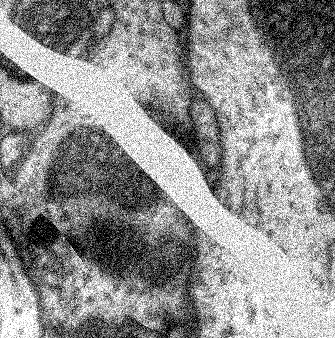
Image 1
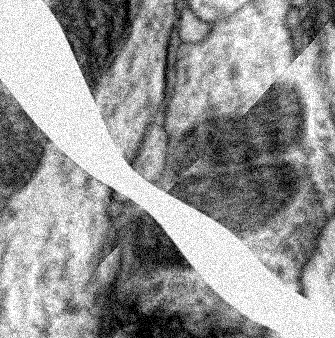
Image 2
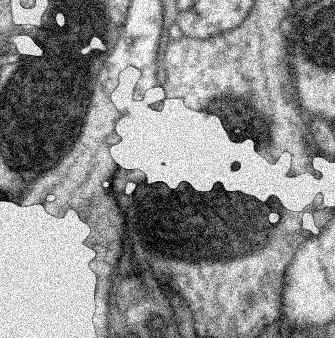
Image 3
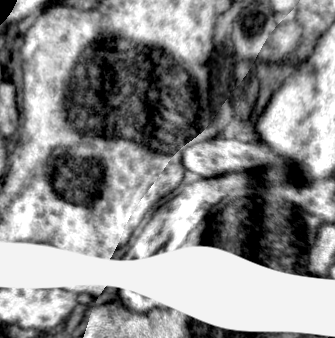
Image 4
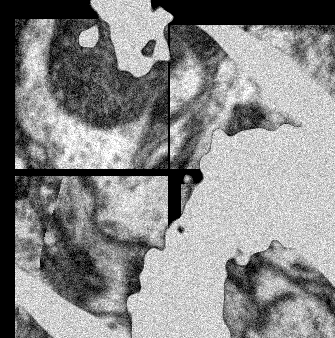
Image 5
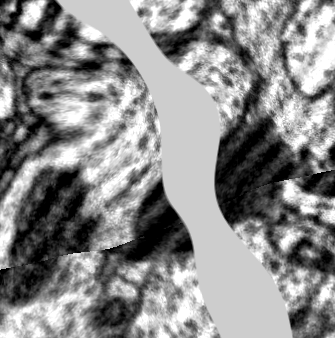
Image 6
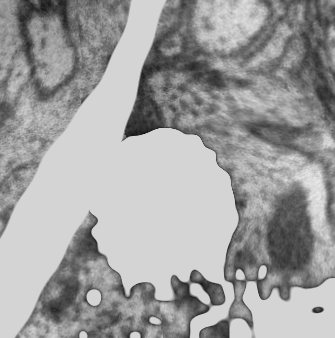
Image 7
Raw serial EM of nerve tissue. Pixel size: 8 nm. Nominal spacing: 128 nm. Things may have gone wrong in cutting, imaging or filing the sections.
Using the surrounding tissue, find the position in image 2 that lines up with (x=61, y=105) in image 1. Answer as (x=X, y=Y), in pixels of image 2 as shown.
(x=312, y=67)

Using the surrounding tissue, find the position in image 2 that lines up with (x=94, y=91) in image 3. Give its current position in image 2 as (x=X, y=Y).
(x=103, y=84)

